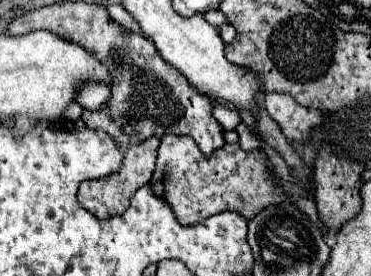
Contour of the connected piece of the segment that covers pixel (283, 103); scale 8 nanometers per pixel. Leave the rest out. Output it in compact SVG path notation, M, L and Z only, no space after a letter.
M267 94L265 104L269 116L281 126L283 134L295 142L305 140L309 132L323 120L319 110L299 106L289 94Z

